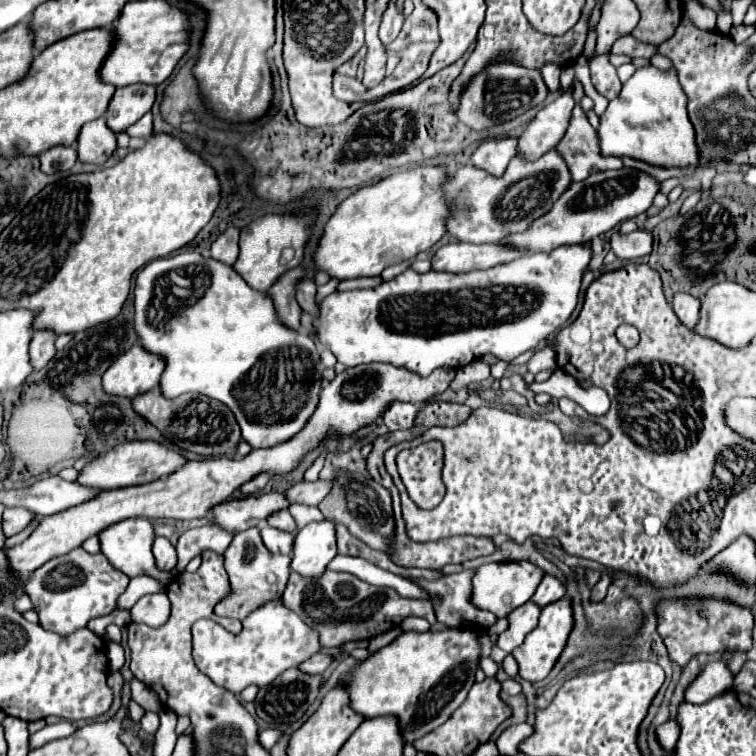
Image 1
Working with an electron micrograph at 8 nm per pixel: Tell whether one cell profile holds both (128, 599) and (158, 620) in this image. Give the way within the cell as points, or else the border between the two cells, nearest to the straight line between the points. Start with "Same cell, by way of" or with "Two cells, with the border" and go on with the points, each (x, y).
Two cells, with the border (131, 610), (132, 606), (134, 606), (134, 604), (136, 604), (136, 602), (140, 598), (142, 598), (142, 596), (147, 596), (148, 594), (167, 593)

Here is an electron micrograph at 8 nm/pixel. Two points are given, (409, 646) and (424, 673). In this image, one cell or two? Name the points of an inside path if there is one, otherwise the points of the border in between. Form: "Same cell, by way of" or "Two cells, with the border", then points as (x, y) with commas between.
Same cell, by way of (415, 656)

